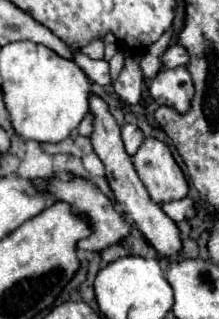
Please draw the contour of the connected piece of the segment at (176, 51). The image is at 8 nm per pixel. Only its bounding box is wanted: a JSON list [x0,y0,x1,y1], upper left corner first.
[162,44,188,70]

